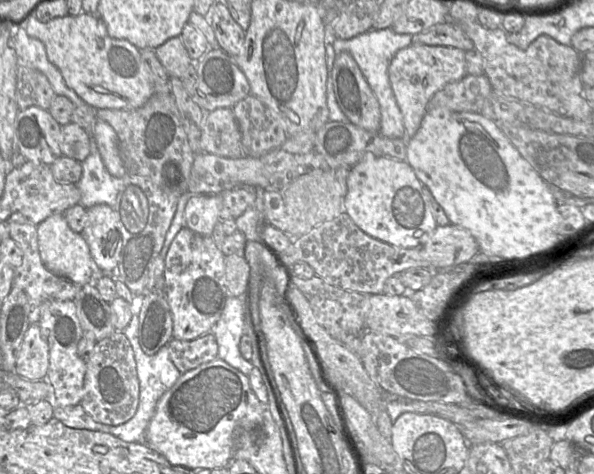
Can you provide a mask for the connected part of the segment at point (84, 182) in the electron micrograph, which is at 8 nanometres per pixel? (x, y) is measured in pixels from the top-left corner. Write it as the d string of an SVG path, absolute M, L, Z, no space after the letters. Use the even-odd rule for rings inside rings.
M95 146L81 166L82 176L75 184L81 192L79 204L86 209L98 204L113 206L124 187L124 177L114 177L107 171Z

